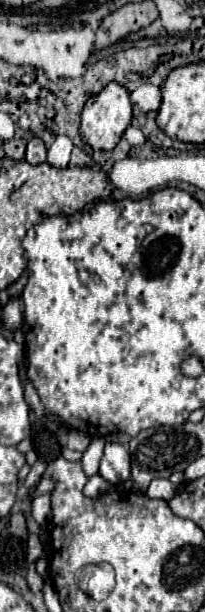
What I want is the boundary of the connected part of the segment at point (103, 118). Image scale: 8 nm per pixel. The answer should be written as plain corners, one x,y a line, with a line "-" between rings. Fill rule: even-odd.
111,81
93,95
81,113
81,137
93,149
113,149
131,123
129,91

